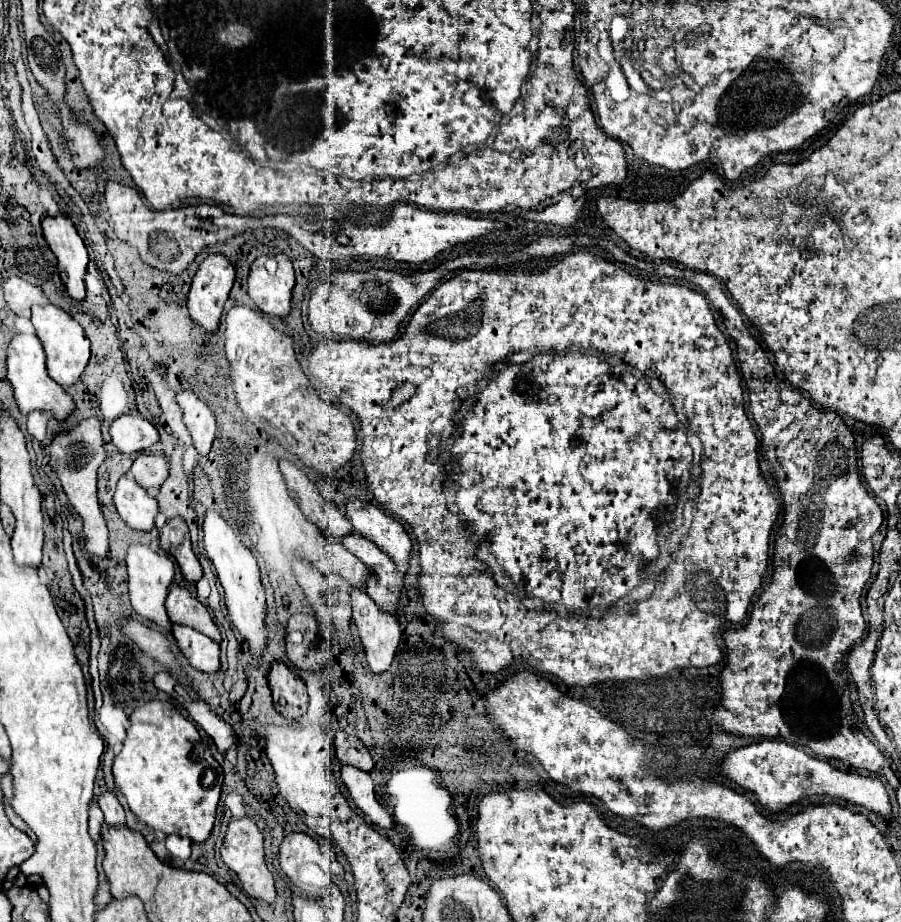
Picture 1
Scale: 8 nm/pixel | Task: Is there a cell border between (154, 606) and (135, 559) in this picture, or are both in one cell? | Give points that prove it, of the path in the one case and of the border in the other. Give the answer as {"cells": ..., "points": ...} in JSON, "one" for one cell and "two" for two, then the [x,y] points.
{"cells":"one","points":[[154,587]]}

